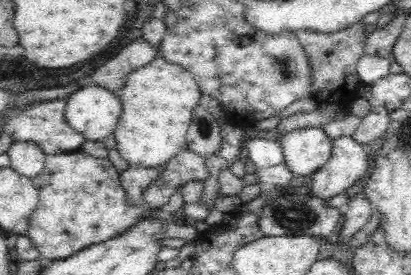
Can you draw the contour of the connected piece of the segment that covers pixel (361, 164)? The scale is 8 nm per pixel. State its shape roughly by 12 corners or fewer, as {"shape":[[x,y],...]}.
{"shape":[[349,136],[332,157],[308,178],[321,202],[367,172],[369,158]]}

